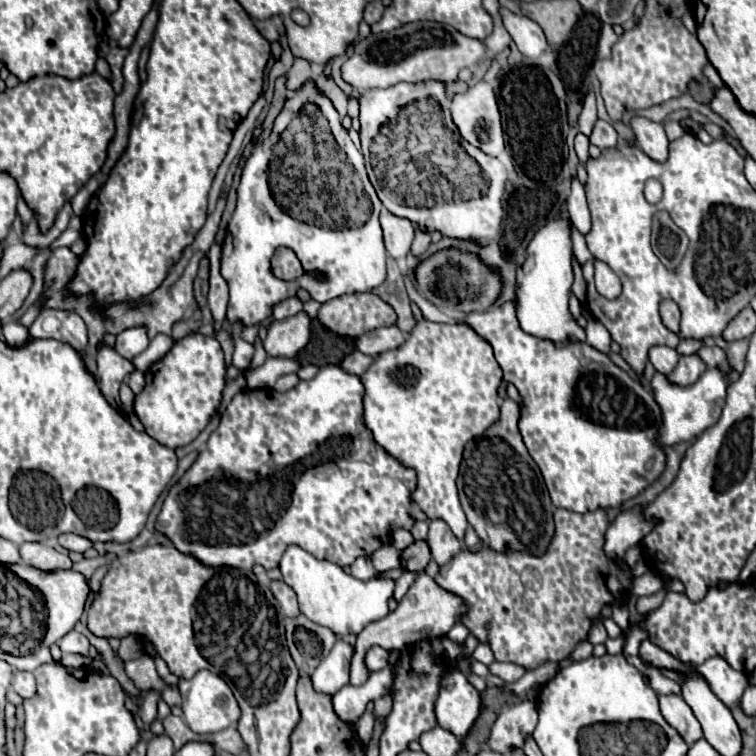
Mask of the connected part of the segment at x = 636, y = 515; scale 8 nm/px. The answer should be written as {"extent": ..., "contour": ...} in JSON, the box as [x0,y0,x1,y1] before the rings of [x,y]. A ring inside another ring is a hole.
{"extent":[604,510,652,560],"contour":[[[628,510],[616,516],[616,520],[606,530],[606,542],[604,542],[604,554],[608,560],[622,560],[624,552],[638,544],[648,532],[652,530],[652,524],[642,518],[642,510]]]}

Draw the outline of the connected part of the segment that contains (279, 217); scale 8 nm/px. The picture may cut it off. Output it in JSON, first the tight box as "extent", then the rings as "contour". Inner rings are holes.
{"extent":[222,110,388,326],"contour":[[[330,110],[328,118],[330,118],[328,120],[330,130],[334,138],[338,138],[338,146],[350,158],[356,173],[362,178],[366,194],[374,202],[370,220],[360,228],[330,230],[319,226],[306,226],[306,222],[294,222],[294,218],[286,218],[286,214],[278,214],[278,206],[274,206],[274,200],[270,198],[268,158],[262,164],[254,164],[254,162],[260,162],[262,158],[258,158],[258,154],[252,154],[242,170],[242,178],[238,184],[238,204],[226,228],[226,238],[222,244],[222,276],[230,288],[226,318],[232,324],[242,322],[242,326],[254,326],[254,324],[264,322],[266,318],[272,318],[272,308],[280,304],[282,300],[296,296],[298,288],[308,290],[316,302],[324,304],[342,294],[370,292],[372,288],[384,284],[386,280],[386,258],[388,256],[386,256],[379,221],[383,204],[378,200],[374,186],[368,178],[364,157],[352,144],[348,132],[342,128],[338,114]],[[280,246],[294,250],[306,272],[312,270],[312,272],[326,274],[328,278],[326,284],[320,284],[308,274],[292,282],[278,280],[270,270],[270,258],[274,250]]]}

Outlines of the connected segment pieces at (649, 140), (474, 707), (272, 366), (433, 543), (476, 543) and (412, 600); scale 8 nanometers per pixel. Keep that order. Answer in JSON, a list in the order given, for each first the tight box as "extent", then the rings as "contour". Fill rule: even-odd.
[{"extent":[632,118,668,164],"contour":[[[632,118],[632,130],[638,138],[638,146],[642,148],[642,152],[646,156],[650,156],[652,160],[664,164],[668,160],[668,138],[666,138],[666,132],[664,132],[664,126],[662,124],[654,124],[646,118]]]},{"extent":[436,674,482,738],"contour":[[[450,674],[442,682],[442,690],[436,702],[436,718],[444,730],[450,730],[458,738],[466,738],[478,720],[482,710],[480,692],[468,682],[464,674]]]},{"extent":[246,358,300,390],"contour":[[[268,358],[260,368],[250,370],[246,374],[248,378],[248,388],[260,390],[260,388],[272,388],[274,382],[288,374],[288,372],[298,372],[300,362],[298,360],[286,360],[286,358]]]},{"extent":[426,518,462,566],"contour":[[[440,518],[430,522],[430,532],[426,542],[430,544],[432,560],[436,560],[440,566],[446,564],[450,558],[454,558],[462,550],[462,542],[454,538],[450,526],[446,526],[446,522]]]},{"extent":[464,526,482,552],"contour":[[[472,526],[466,530],[466,538],[464,538],[464,544],[466,544],[466,548],[468,548],[470,552],[478,552],[478,550],[482,550],[480,538],[478,538],[478,534],[474,534],[474,528],[472,528]]]},{"extent":[350,572,468,686],"contour":[[[420,572],[418,576],[420,578],[416,578],[416,582],[410,586],[408,594],[402,598],[402,602],[398,604],[398,608],[394,612],[390,612],[386,618],[382,618],[378,622],[372,622],[370,626],[366,626],[366,630],[362,630],[358,634],[358,640],[354,646],[354,656],[352,656],[352,666],[350,666],[350,684],[352,686],[362,686],[370,676],[364,658],[372,646],[382,646],[384,650],[408,650],[424,638],[446,636],[450,632],[450,628],[466,616],[468,604],[458,594],[436,584],[434,578],[428,576],[426,572]]]}]

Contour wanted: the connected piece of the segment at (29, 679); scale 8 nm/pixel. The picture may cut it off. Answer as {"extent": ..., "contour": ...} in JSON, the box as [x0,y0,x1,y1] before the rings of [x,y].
{"extent":[12,672,36,698],"contour":[[[16,672],[12,686],[22,698],[32,698],[36,694],[36,682],[30,672]]]}

